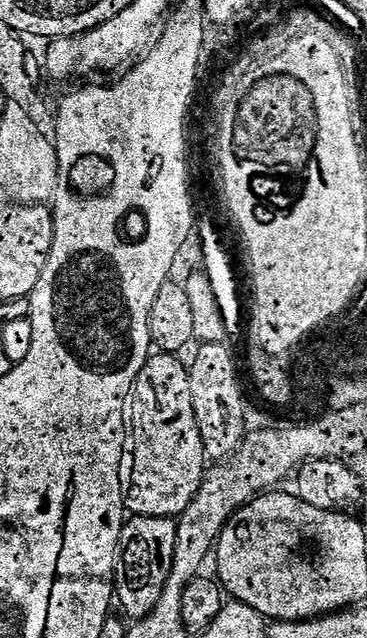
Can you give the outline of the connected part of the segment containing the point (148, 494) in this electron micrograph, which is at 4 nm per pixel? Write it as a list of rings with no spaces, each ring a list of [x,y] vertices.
[[[171,354],[151,356],[141,373],[139,392],[157,395],[155,399],[141,401],[144,420],[139,425],[133,424],[130,429],[132,485],[130,481],[126,509],[138,517],[179,518],[190,507],[204,481],[206,454],[195,413],[190,372],[178,360]]]

